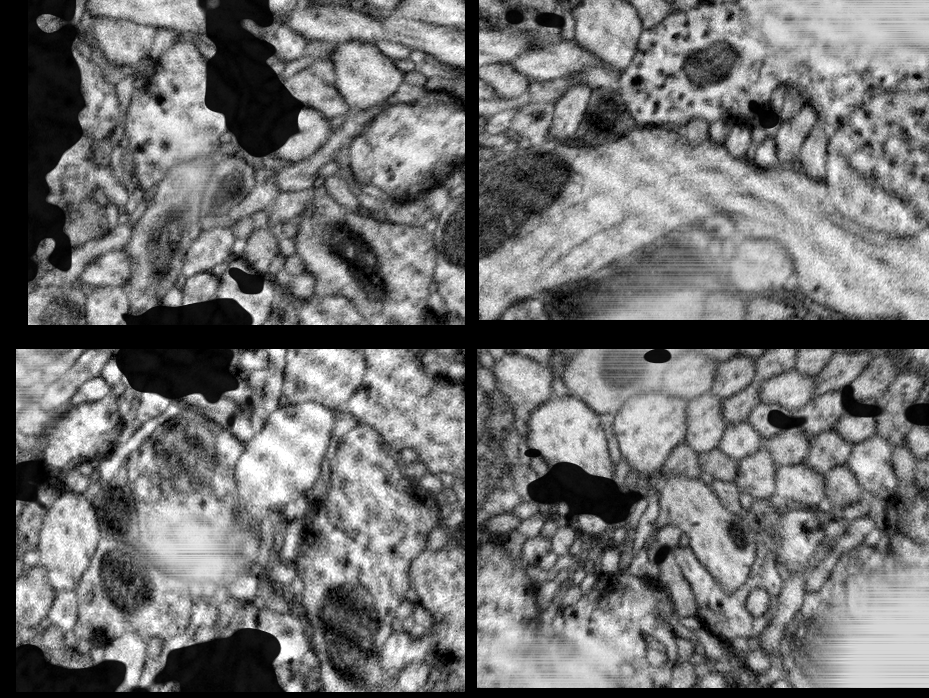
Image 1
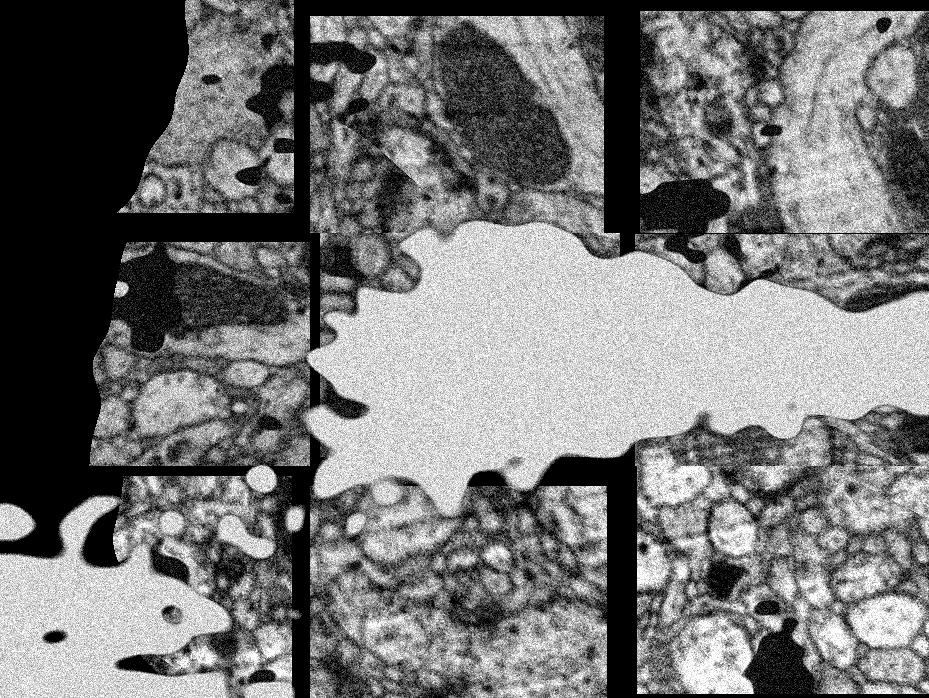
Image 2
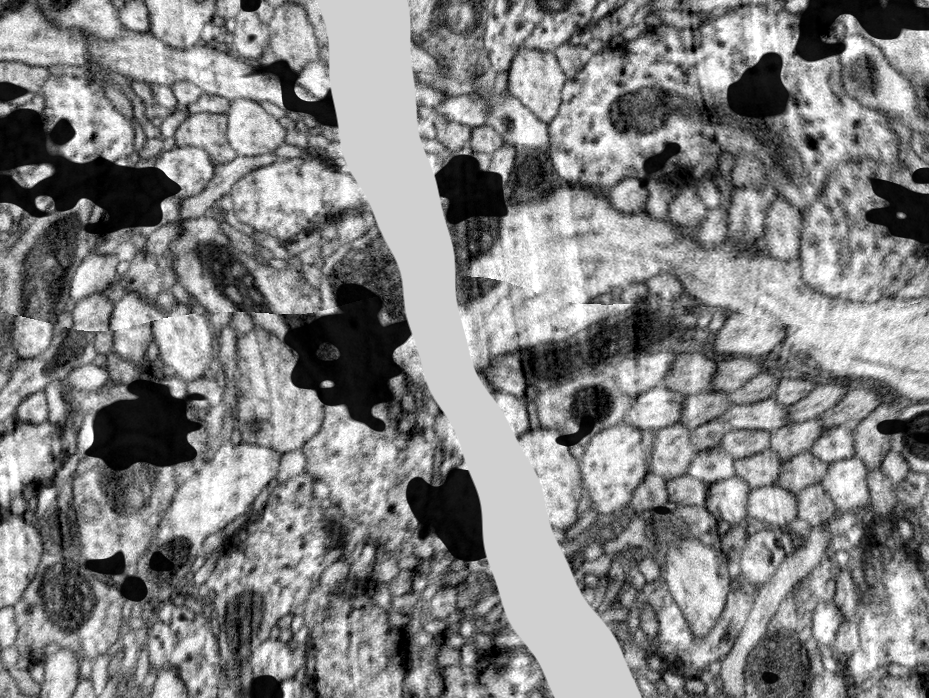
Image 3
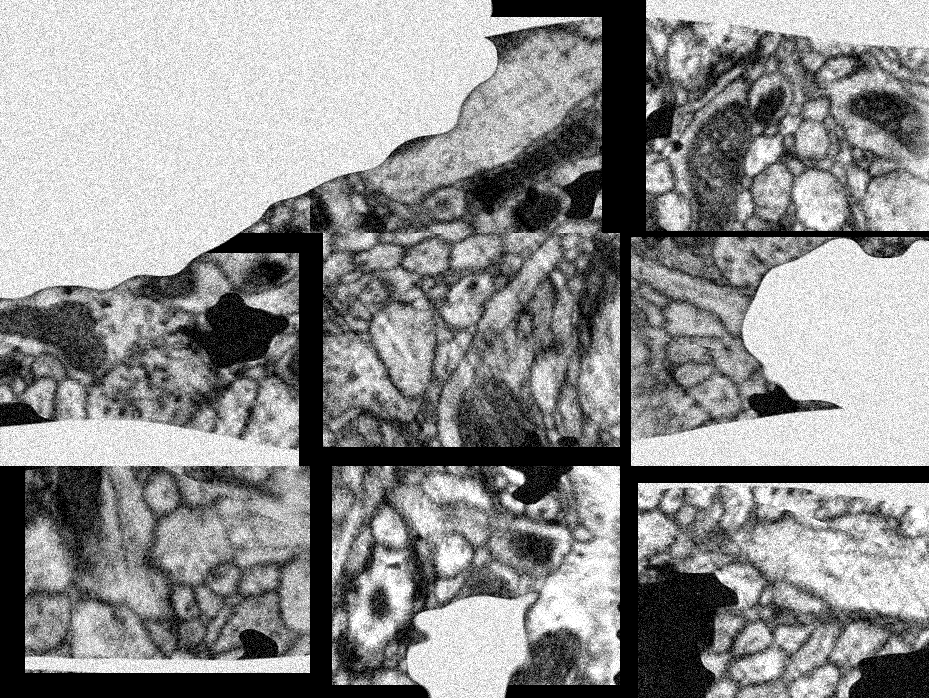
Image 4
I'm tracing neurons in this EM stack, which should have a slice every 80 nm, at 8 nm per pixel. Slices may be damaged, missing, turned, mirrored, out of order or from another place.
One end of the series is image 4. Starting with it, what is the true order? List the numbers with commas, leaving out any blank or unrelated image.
4, 3, 1, 2

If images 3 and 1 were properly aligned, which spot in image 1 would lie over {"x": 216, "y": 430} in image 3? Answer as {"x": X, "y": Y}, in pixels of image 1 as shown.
{"x": 264, "y": 393}

